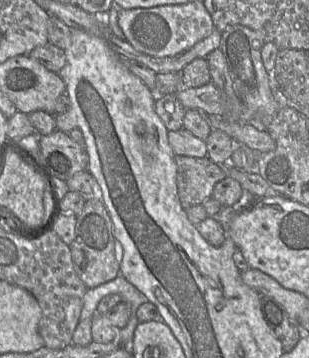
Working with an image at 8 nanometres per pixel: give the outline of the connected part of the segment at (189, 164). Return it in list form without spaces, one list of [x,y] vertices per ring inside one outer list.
[[[175,155],[177,190],[182,207],[187,210],[212,197],[216,183],[227,177],[223,166],[204,158]]]

